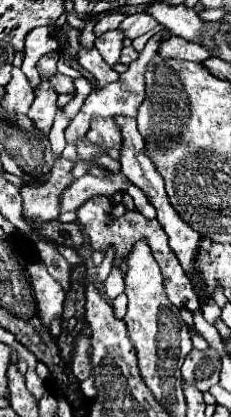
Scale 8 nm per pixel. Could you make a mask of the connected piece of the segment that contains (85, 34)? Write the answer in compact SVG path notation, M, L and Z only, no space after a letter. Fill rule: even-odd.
M90 17L87 19L87 26L80 36L80 44L82 47L90 48L94 46L96 35L94 34L93 29L97 21L98 20L94 17Z

